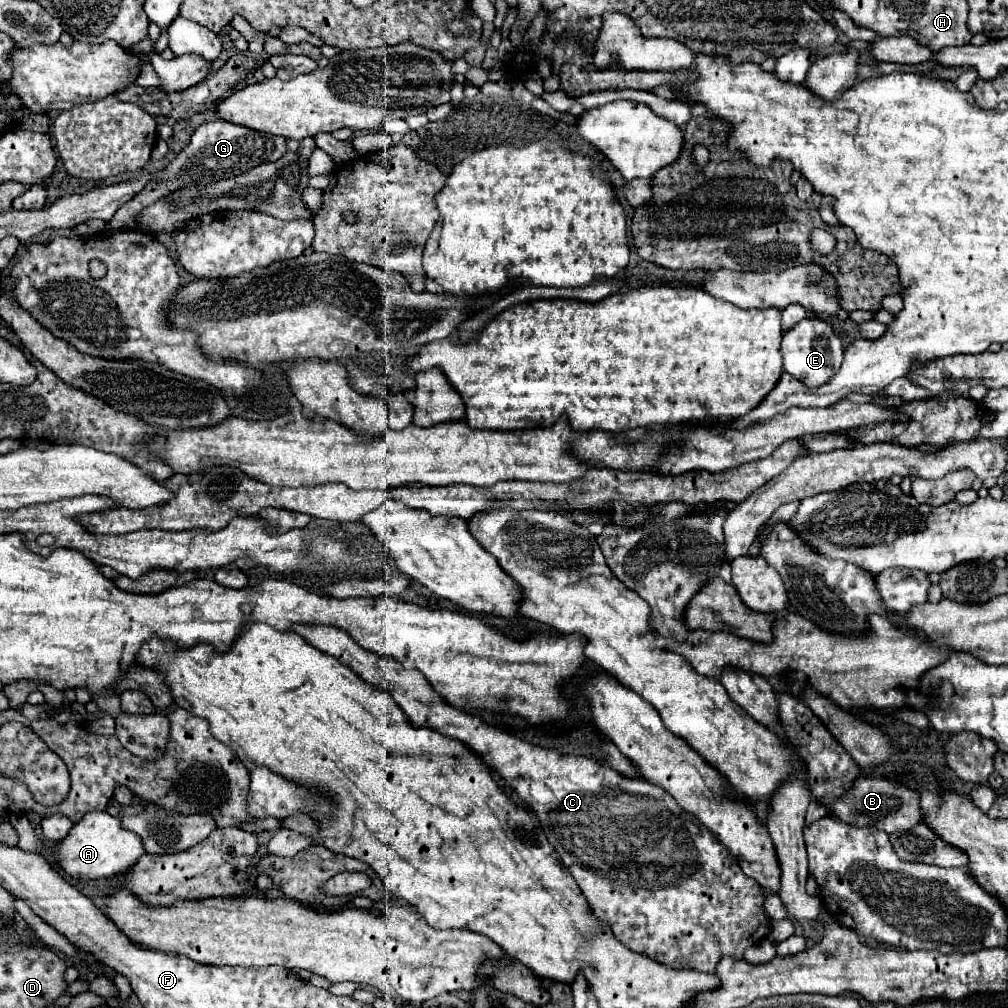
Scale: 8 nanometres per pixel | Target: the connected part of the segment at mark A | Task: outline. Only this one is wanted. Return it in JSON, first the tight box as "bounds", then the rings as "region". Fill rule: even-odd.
{"bounds":[57,812,145,880],"region":[[[89,812],[79,822],[73,824],[67,838],[63,838],[57,846],[57,858],[61,868],[73,876],[83,880],[95,878],[111,878],[127,872],[135,862],[145,854],[143,840],[137,838],[135,832],[123,830],[119,818],[113,818],[107,812]]]}

